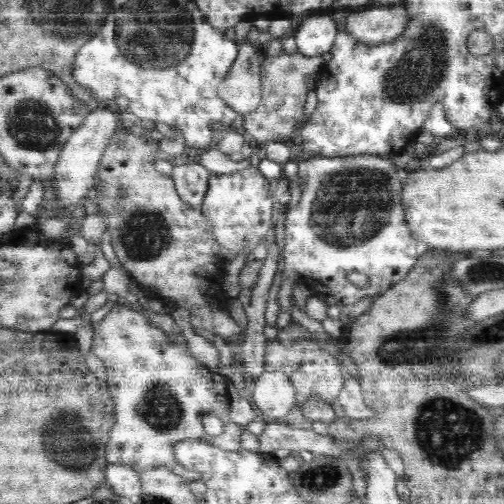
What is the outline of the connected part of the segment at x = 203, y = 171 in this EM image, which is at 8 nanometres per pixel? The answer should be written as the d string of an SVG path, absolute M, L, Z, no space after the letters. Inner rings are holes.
M191 162L175 166L171 171L171 177L182 201L190 207L198 209L208 190L208 180L210 180L212 173L199 163Z

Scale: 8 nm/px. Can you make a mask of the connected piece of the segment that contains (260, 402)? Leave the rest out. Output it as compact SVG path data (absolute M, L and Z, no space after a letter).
M263 371L256 378L249 399L255 410L262 414L264 422L269 423L282 420L290 412L290 409L295 406L296 393L292 384L293 382L290 376L280 371Z

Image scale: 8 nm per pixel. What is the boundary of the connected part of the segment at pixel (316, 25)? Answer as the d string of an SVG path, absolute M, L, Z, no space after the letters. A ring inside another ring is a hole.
M312 16L296 24L293 37L303 56L322 56L333 50L338 32L338 24L332 16Z

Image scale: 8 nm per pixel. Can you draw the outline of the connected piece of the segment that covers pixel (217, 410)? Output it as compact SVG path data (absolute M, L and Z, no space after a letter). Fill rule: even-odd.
M132 303L126 306L114 306L107 315L95 323L95 332L91 343L91 351L102 359L105 366L105 381L110 390L110 398L114 401L114 426L110 429L106 442L104 458L107 464L123 464L131 466L138 474L145 470L166 467L178 476L193 481L201 474L182 468L174 456L178 441L202 439L215 447L227 451L239 451L240 430L242 426L230 420L230 396L227 389L228 379L222 372L211 371L200 364L190 353L184 351L174 340L166 336L166 332L150 323L149 319ZM204 414L215 414L223 422L223 431L218 438L208 435L202 425Z

